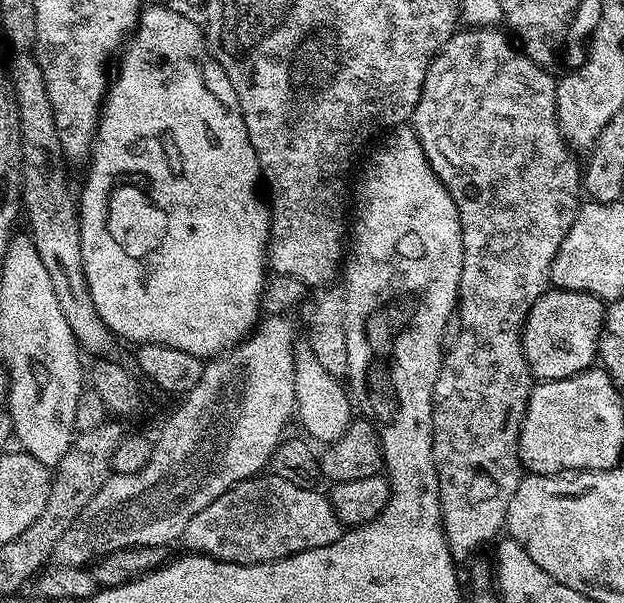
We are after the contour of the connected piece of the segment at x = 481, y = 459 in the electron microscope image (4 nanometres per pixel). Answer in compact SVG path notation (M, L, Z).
M463 27L455 32L450 37L443 48L436 53L434 59L431 60L431 66L427 72L427 78L423 84L423 90L421 91L421 99L417 103L415 108L415 114L411 117L410 124L415 130L417 139L421 143L421 147L425 151L425 155L429 159L429 163L433 167L433 171L437 175L437 179L441 179L441 183L449 191L449 195L453 199L453 203L457 207L459 212L459 222L461 223L461 239L463 240L463 270L461 271L461 283L459 284L459 300L457 302L457 312L461 317L461 335L458 336L458 340L454 343L451 349L446 350L443 366L441 371L437 375L437 383L435 384L435 394L433 395L433 459L435 460L435 470L437 471L437 479L439 480L439 506L441 507L441 519L443 520L443 534L447 540L447 546L451 552L451 557L457 563L463 563L463 561L470 562L472 558L476 556L475 552L482 547L486 541L494 542L496 538L500 536L501 530L507 524L507 508L509 507L509 499L513 499L513 491L517 491L521 480L521 466L519 463L519 428L523 422L523 416L527 410L527 400L531 394L533 388L533 378L531 376L531 369L527 365L527 360L523 354L523 324L527 322L527 316L529 311L533 307L533 303L537 303L537 299L546 293L551 285L551 268L553 267L553 259L557 259L557 251L561 247L561 239L565 239L565 235L569 235L569 227L573 227L573 219L579 214L579 207L581 204L581 161L578 161L576 154L573 152L570 145L568 145L566 139L563 137L563 132L559 126L559 120L557 119L557 95L555 94L555 86L557 84L556 78L552 76L548 70L541 68L537 63L533 63L528 59L527 54L520 51L514 44L513 46L507 42L508 34L506 32L498 33L500 30L495 27Z

